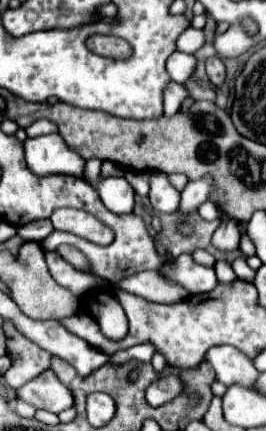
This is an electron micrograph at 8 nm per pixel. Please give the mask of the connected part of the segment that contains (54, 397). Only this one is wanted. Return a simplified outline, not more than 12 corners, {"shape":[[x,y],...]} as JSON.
{"shape":[[45,371],[17,399],[59,413],[73,407],[71,391]]}

